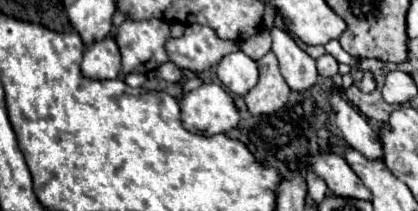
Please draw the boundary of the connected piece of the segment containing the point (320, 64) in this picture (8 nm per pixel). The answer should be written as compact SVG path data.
M321 55L319 59L315 59L315 63L321 77L333 77L337 73L337 61L331 59L331 55Z

